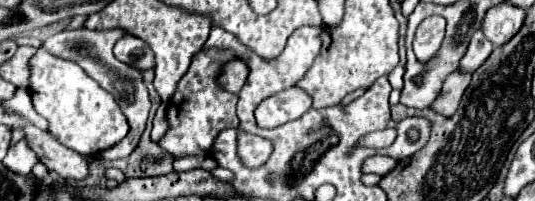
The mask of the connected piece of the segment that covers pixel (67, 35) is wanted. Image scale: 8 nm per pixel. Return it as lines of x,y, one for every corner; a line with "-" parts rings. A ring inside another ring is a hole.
79,26
79,28
75,28
75,30
63,30
63,32
59,32
59,34
53,34
53,36
49,36
49,38
41,44
41,48
45,48
47,52
51,52
51,54
63,58
63,60
77,62
77,64
87,72
87,76
91,76
101,88
105,88
107,92
111,92
111,94
115,96
117,104
121,106
123,114
127,116
127,122
129,122
129,126
131,126
129,134
127,134
119,144
115,144
113,148
101,152
99,156
101,156
103,160
125,158
125,156
129,156
129,154
135,150
135,146
137,146
137,142
139,142
139,138
141,138
141,134
143,134
143,130
145,130
147,114
149,114
149,108
151,108
151,100
149,100
147,88
145,88
145,84
143,84
141,72
135,70
133,66
127,66
127,64
119,62
119,60
113,56
113,52
111,52
111,50
113,50
113,44
115,44
123,34
125,34
125,30
121,30
121,28
119,28
119,30
117,30
117,28
111,28
111,30
89,30
89,28
85,28
85,26

